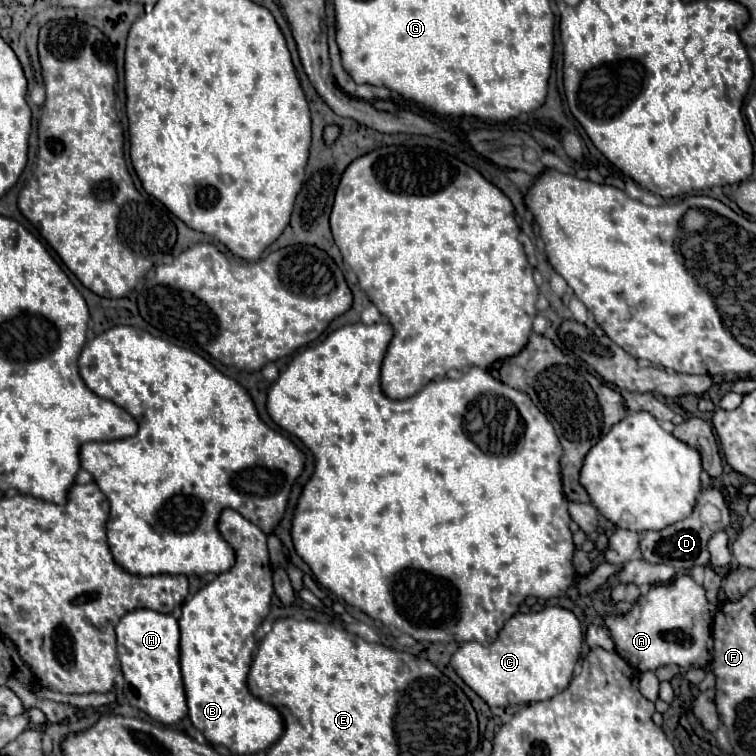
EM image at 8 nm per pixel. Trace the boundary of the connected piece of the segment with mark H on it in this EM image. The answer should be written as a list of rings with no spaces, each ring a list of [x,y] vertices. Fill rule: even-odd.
[[[133,610],[127,612],[119,624],[117,632],[117,654],[121,660],[121,670],[125,676],[123,694],[131,706],[147,712],[153,720],[161,724],[177,724],[187,716],[185,690],[179,670],[179,624],[171,614],[161,614],[155,610]]]

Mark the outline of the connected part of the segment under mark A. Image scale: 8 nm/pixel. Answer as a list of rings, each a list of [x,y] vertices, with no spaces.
[[[689,574],[677,576],[669,584],[655,584],[649,588],[647,594],[643,594],[635,604],[633,604],[633,614],[631,610],[623,618],[605,618],[605,624],[611,632],[611,638],[615,640],[617,654],[623,656],[635,670],[655,670],[663,664],[677,664],[681,668],[689,666],[711,666],[711,652],[713,652],[713,638],[711,638],[711,622],[715,616],[715,606],[707,600],[705,588],[697,584]]]

